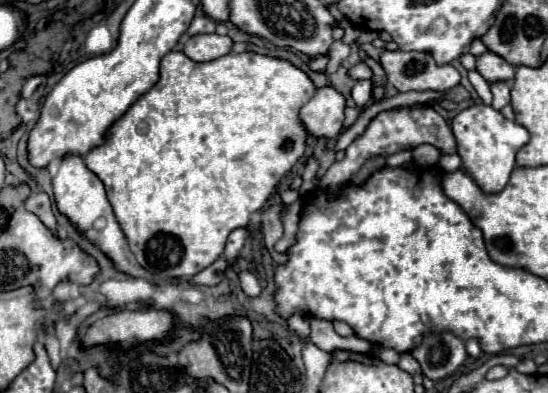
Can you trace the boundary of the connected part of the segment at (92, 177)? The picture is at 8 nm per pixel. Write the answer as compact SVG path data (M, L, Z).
M67 154L61 158L59 162L59 170L53 178L53 192L55 192L55 200L57 200L57 208L69 216L69 220L73 224L77 224L83 234L95 242L95 246L99 250L103 250L115 264L119 270L125 270L125 274L129 276L135 276L135 278L143 278L143 280L149 280L149 282L157 282L157 284L163 284L161 278L155 278L155 276L149 276L145 274L145 270L139 270L135 266L131 266L127 260L125 260L125 254L123 254L123 242L125 242L125 234L113 214L113 208L107 200L107 192L105 192L105 186L103 182L97 178L97 174L93 174L81 156L75 156L75 154Z

